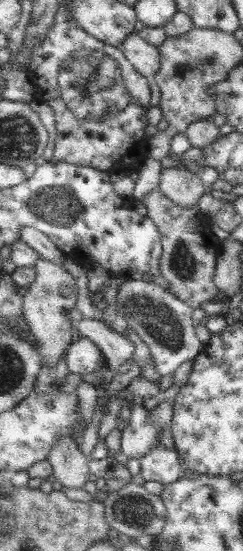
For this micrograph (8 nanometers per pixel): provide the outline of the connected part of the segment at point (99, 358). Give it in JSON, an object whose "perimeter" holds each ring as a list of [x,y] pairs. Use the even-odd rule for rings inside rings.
{"perimeter":[[[84,336],[71,345],[66,358],[68,368],[73,373],[95,373],[107,363],[103,349]]]}

